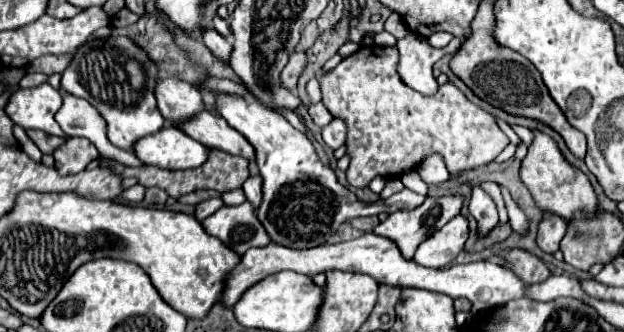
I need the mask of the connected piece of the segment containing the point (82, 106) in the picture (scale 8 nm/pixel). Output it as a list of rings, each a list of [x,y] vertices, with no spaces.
[[[65,94],[63,106],[57,110],[55,120],[67,136],[83,136],[91,140],[101,156],[117,158],[117,162],[125,166],[145,166],[133,152],[127,154],[127,150],[115,150],[115,146],[111,146],[107,140],[107,126],[103,122],[103,116],[87,100]]]

